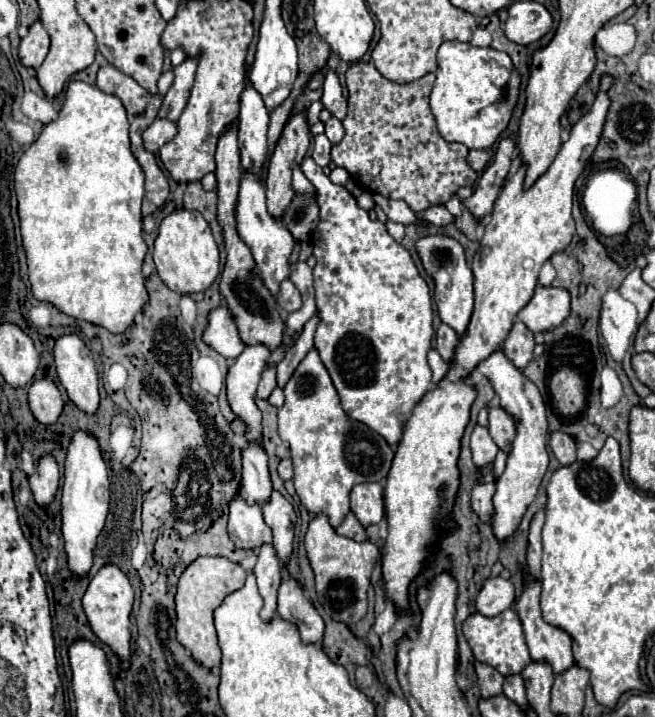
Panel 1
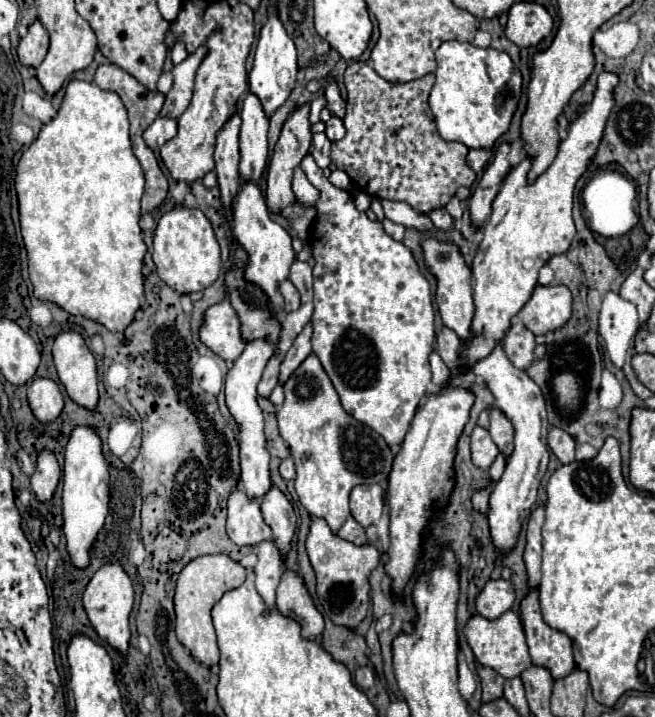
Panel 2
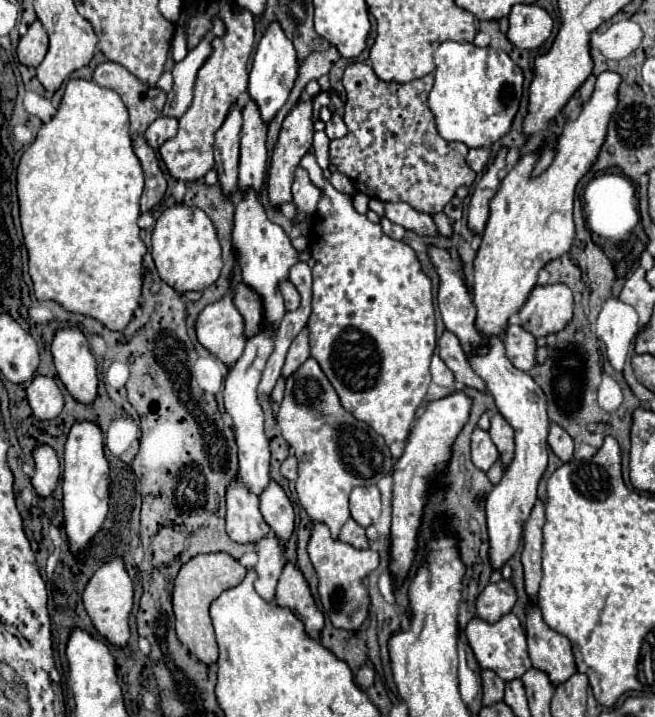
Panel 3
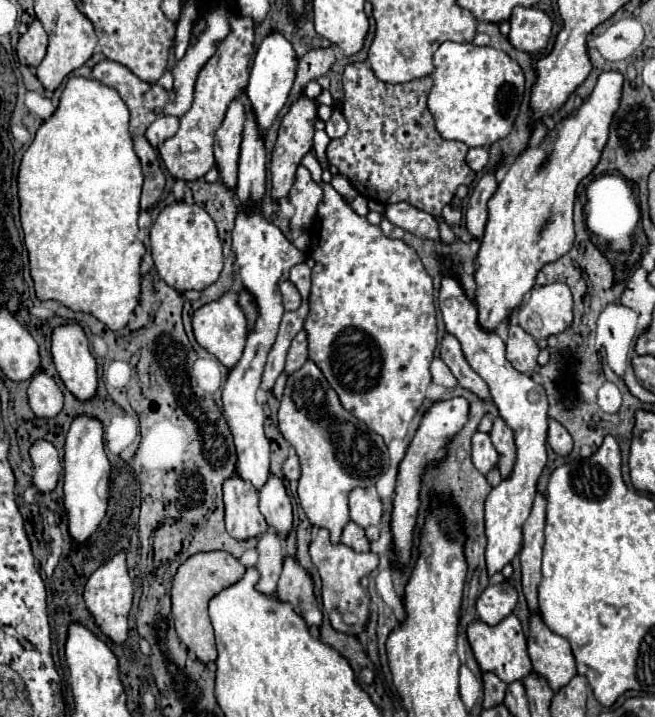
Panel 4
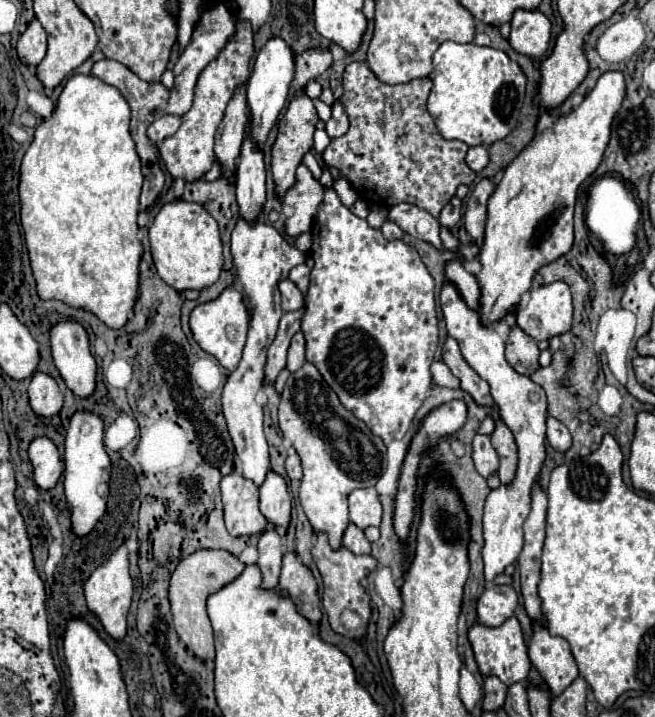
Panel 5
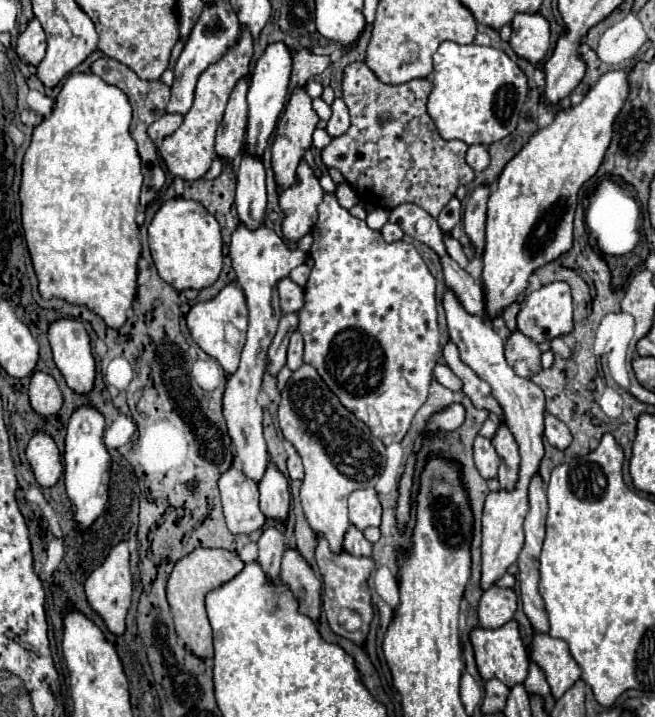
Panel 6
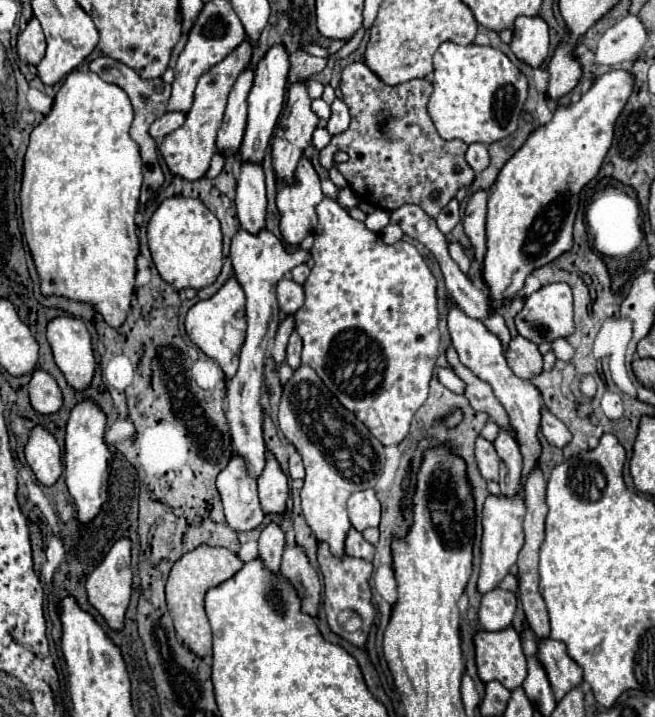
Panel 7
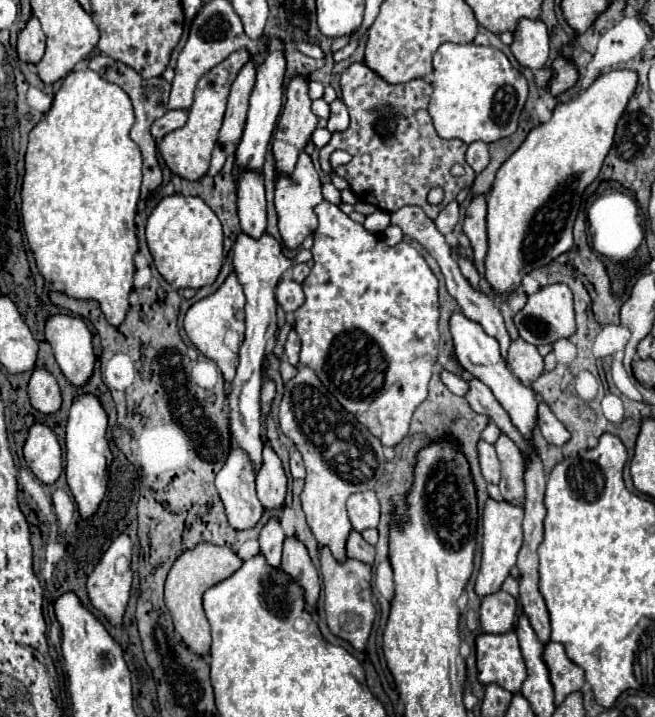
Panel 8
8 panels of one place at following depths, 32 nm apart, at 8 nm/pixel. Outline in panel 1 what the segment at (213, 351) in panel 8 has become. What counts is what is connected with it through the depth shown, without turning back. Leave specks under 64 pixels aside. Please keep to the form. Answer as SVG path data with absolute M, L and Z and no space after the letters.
M220 304L210 310L208 326L202 332L202 340L226 360L238 358L246 346L238 336L238 326L228 304Z

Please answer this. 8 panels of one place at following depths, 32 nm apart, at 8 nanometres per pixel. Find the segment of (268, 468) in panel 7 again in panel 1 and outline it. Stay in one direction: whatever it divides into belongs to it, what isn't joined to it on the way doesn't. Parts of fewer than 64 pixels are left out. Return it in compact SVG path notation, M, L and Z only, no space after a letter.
M274 490L270 500L262 504L262 514L264 514L264 522L274 532L274 548L278 552L278 558L282 560L282 564L286 564L292 554L292 540L294 540L294 526L296 526L294 508L280 492Z

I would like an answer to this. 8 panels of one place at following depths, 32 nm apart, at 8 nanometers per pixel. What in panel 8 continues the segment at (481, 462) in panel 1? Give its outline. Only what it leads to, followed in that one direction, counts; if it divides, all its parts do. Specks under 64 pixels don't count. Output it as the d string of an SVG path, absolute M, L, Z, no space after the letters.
M480 440L478 456L480 456L480 468L482 468L482 474L484 474L486 482L488 484L498 484L498 480L500 480L500 462L498 462L494 446Z

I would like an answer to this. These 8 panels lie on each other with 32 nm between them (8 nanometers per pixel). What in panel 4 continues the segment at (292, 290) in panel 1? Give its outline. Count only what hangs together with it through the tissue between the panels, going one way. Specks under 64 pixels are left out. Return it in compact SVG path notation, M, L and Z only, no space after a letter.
M284 280L280 282L280 292L282 292L282 304L286 310L298 310L300 304L302 304L302 296L298 292L298 288L290 282L290 280Z

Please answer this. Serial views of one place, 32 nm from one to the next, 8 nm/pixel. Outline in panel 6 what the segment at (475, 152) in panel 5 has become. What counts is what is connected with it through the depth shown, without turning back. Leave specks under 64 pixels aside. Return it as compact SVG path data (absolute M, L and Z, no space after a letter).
M472 144L468 148L468 152L466 152L466 162L474 172L482 172L490 162L488 148L484 144Z

